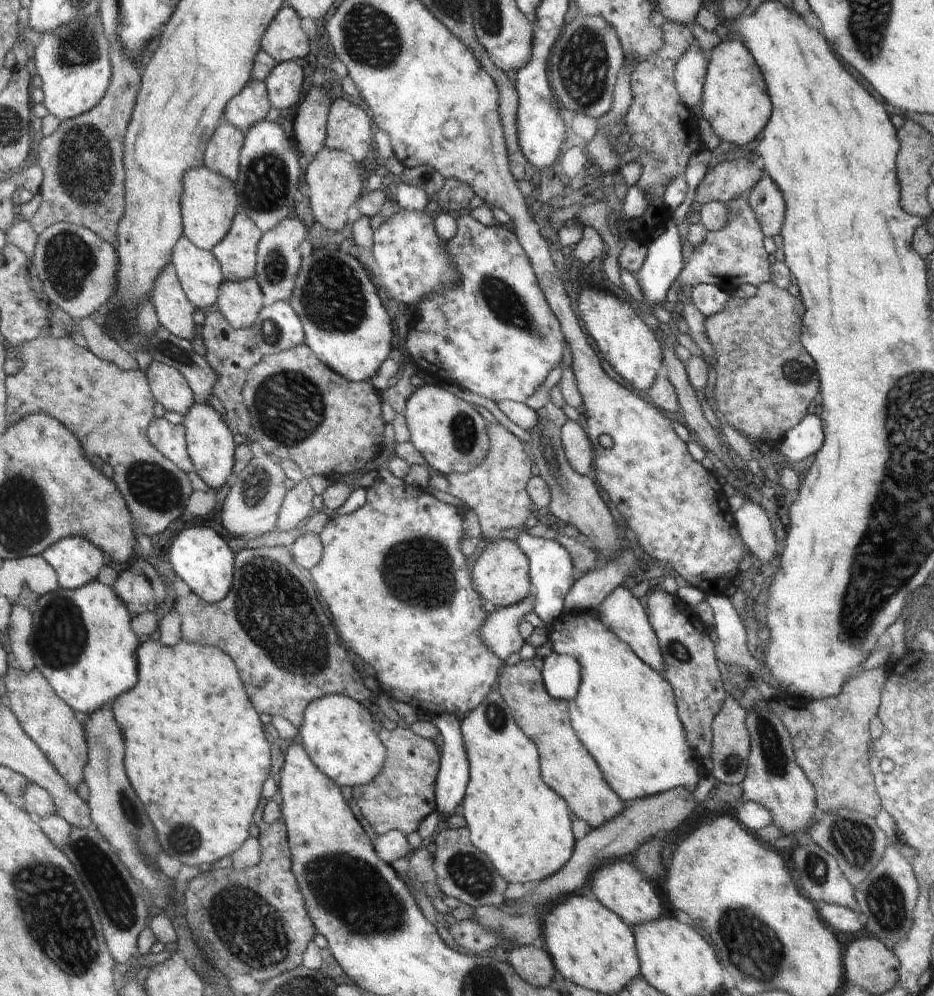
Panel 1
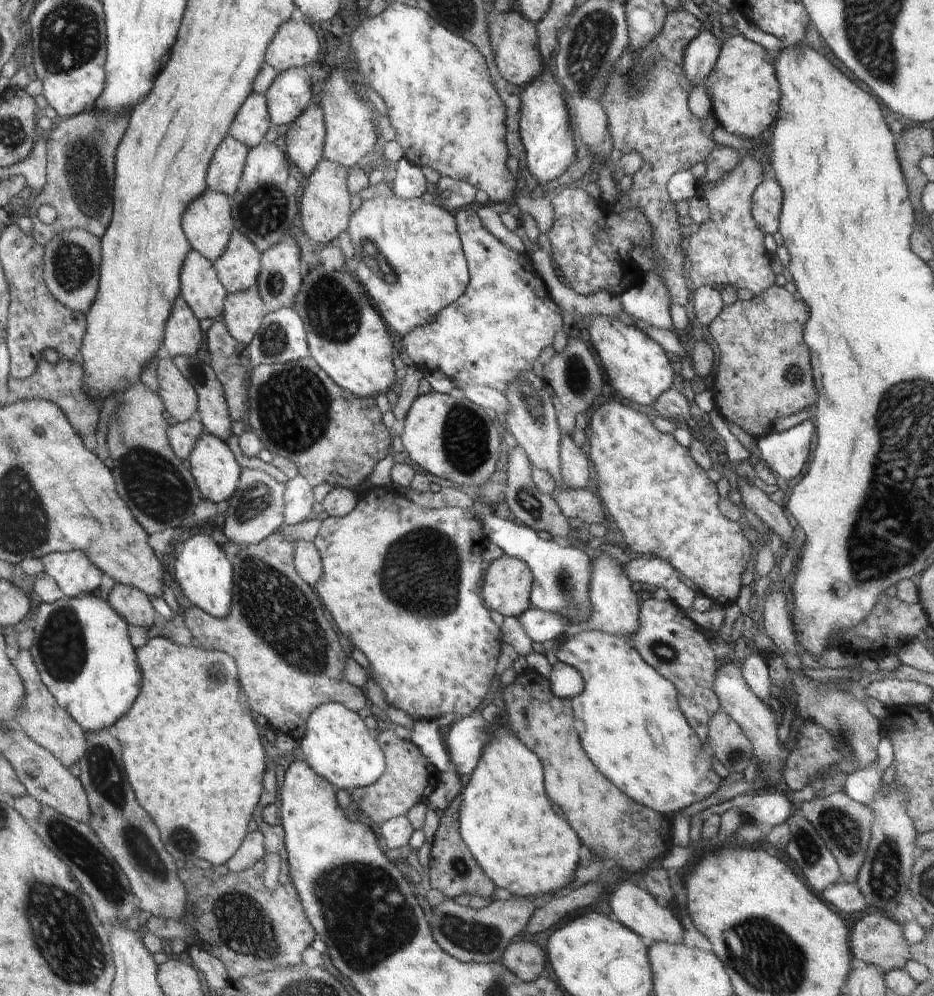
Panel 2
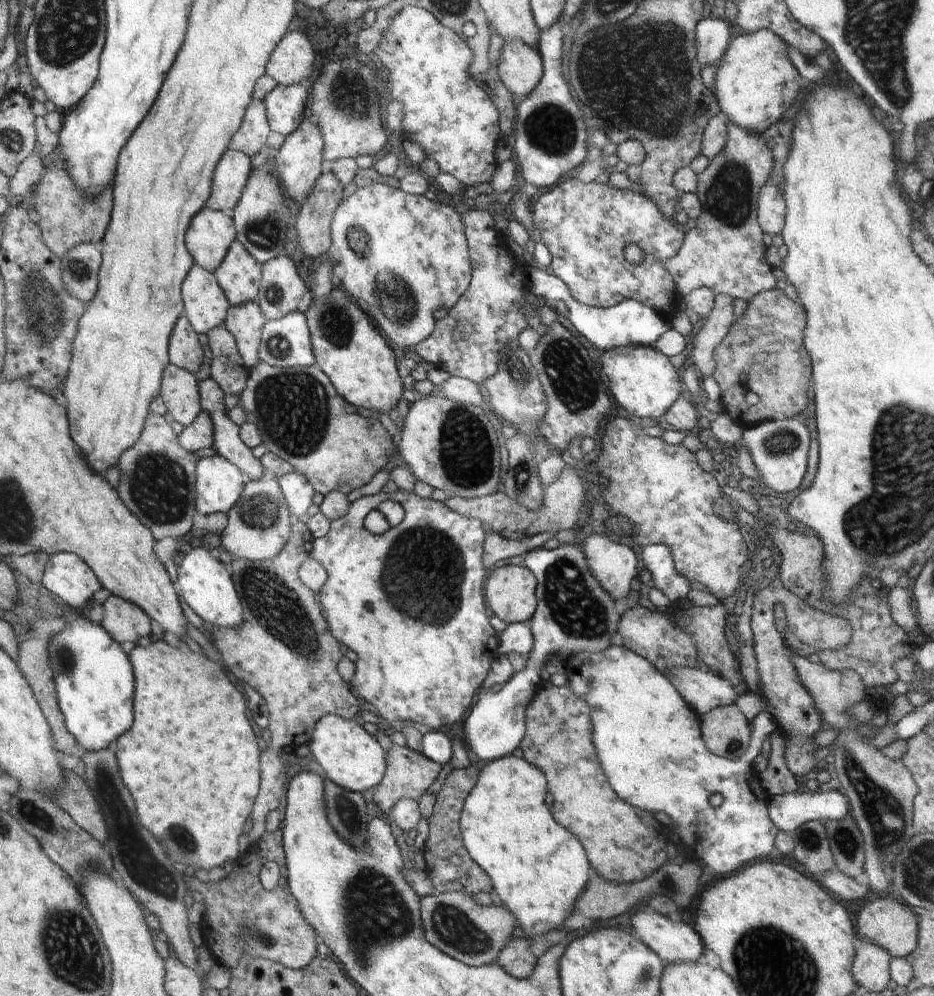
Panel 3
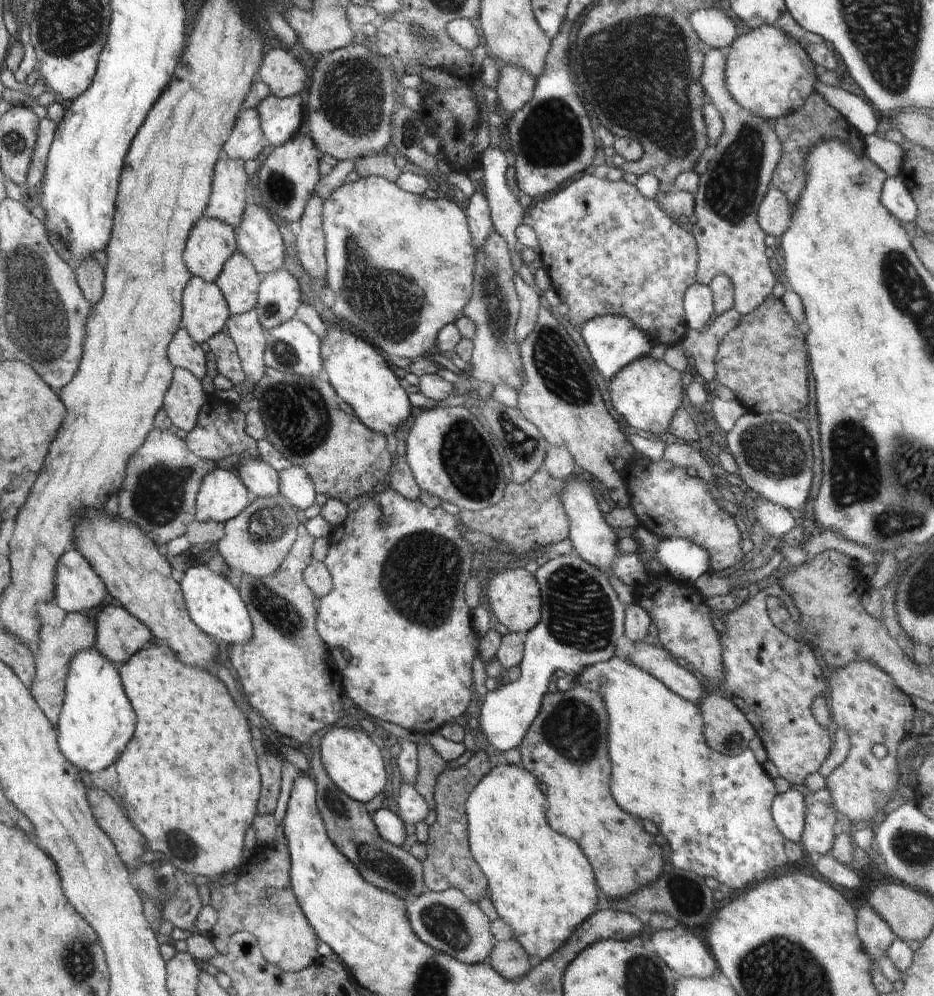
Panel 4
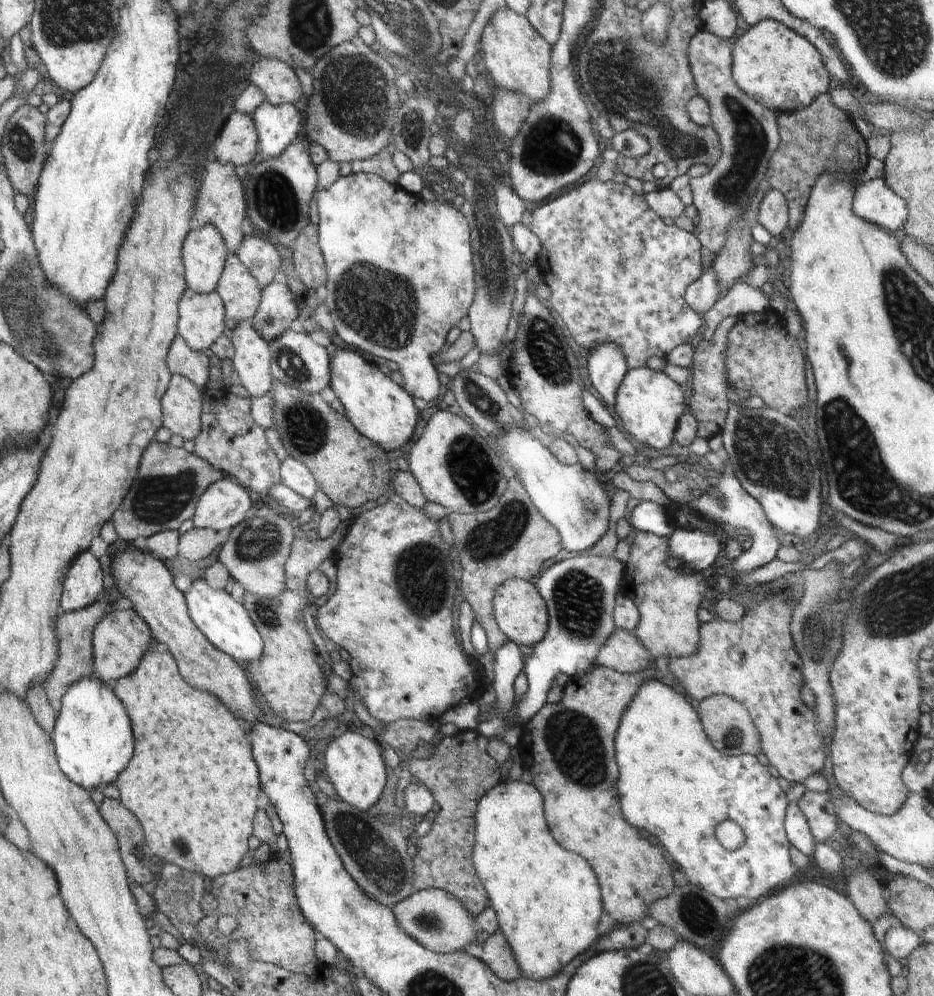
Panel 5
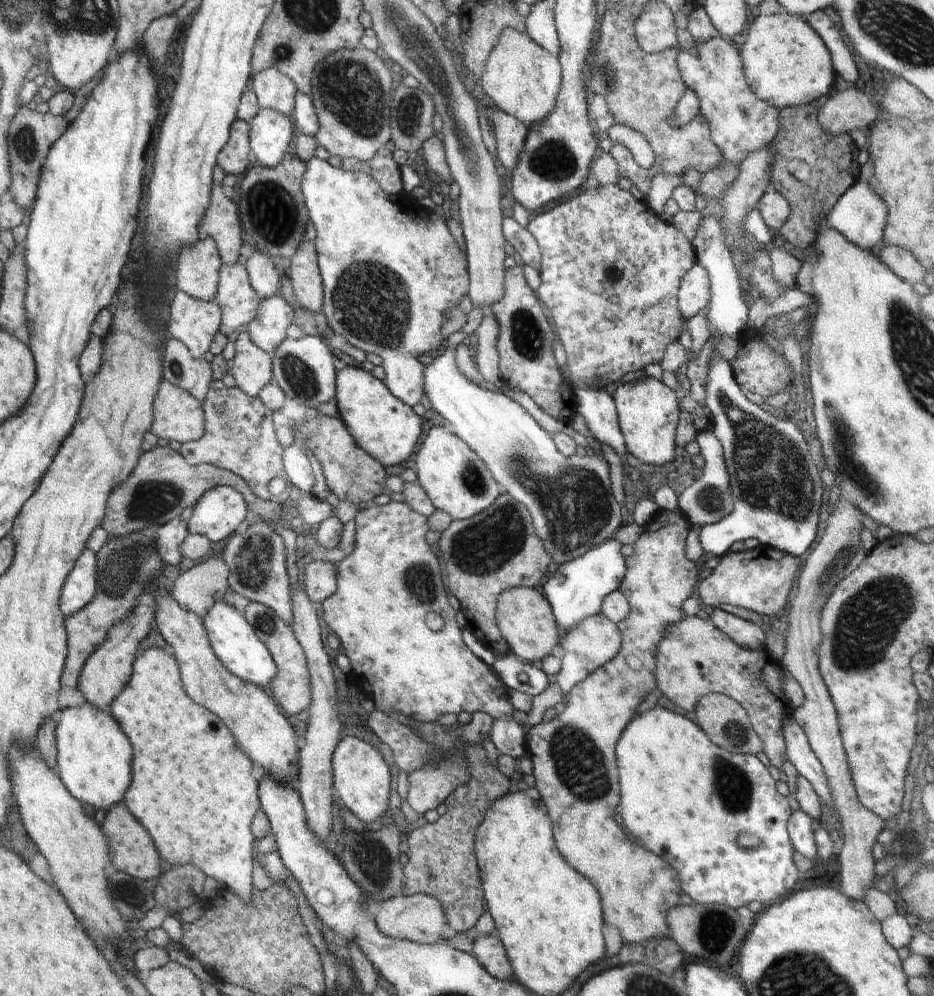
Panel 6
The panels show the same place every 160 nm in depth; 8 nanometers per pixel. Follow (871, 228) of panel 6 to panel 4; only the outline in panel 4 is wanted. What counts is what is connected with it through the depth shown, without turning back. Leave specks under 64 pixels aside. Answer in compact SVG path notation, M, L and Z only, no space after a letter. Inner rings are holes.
M887 177L881 190L881 201L902 224L912 229L917 204L900 177Z

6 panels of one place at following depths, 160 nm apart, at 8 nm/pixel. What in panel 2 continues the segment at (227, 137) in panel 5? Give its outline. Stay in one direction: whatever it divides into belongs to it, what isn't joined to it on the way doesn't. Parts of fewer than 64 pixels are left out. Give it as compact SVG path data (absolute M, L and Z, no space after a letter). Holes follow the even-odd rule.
M252 92L246 104L242 104L242 108L238 110L228 134L248 148L260 143L272 125L267 106L265 95Z

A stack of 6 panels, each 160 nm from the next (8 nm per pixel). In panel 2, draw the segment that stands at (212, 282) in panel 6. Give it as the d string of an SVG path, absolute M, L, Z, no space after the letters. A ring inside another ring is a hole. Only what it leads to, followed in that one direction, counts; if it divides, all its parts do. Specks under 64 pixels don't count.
M206 190L190 208L186 208L186 236L190 236L192 250L215 261L227 247L234 230L230 197L224 193Z

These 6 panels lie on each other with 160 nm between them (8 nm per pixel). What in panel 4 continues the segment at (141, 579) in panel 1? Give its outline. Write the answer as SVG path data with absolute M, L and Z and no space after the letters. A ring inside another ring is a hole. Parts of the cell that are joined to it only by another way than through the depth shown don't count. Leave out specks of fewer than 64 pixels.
M112 604L104 606L97 614L94 622L97 629L95 646L118 667L120 664L132 658L152 638L150 628L124 607L114 606Z

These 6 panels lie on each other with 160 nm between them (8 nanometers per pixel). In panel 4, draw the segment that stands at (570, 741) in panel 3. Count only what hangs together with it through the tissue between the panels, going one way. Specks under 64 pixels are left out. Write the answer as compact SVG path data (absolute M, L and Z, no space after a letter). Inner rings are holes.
M576 682L574 688L568 691L546 691L538 714L517 749L521 754L520 766L530 771L542 784L546 784L550 826L558 834L564 834L578 842L592 864L596 884L602 888L600 896L607 900L618 900L656 880L662 872L664 858L660 846L654 842L654 836L644 830L642 820L628 812L622 812L612 798L610 762L606 754L606 726L607 714L602 697Z

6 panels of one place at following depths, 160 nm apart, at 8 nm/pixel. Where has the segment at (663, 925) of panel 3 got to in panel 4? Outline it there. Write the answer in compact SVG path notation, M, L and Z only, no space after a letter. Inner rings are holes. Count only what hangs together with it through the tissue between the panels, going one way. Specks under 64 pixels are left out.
M660 929L653 931L651 940L656 954L680 977L710 978L717 968L711 952L692 930Z

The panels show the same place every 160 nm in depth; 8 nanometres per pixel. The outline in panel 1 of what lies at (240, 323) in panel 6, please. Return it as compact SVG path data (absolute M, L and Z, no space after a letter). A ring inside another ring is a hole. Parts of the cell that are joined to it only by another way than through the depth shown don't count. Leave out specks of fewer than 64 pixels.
M237 212L233 216L226 236L211 248L224 281L255 276L257 246L262 235L263 232L245 212Z

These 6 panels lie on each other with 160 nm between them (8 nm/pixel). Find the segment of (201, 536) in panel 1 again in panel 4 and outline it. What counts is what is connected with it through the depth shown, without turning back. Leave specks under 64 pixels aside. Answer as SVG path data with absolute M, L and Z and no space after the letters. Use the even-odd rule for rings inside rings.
M198 564L185 571L179 584L182 585L182 592L185 592L189 615L198 628L208 636L230 646L244 644L250 640L253 633L251 616L238 589L228 581L228 578L212 571L207 564Z

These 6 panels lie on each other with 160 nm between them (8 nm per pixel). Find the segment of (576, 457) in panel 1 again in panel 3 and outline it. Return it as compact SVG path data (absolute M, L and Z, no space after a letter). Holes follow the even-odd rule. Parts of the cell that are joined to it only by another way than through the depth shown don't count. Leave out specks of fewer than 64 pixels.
M566 454L566 468L558 480L553 484L544 486L544 494L542 494L542 506L536 510L528 510L522 504L518 504L516 500L512 500L506 492L496 492L492 495L482 498L470 498L464 500L460 496L450 496L445 504L456 514L466 516L466 518L476 518L480 521L484 528L500 534L503 538L509 540L522 541L531 538L537 534L544 532L554 532L572 529L579 520L579 514L583 504L586 502L587 485L581 477L579 470L572 468L572 462Z

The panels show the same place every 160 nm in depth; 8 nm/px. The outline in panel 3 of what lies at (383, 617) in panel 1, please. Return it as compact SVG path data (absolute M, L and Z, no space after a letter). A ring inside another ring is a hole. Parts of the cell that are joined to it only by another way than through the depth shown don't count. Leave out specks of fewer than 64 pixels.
M397 490L392 493L381 491L376 495L365 495L358 498L356 502L350 504L349 510L344 516L331 521L330 530L326 536L313 540L314 546L310 557L320 562L326 568L328 574L326 586L318 593L318 602L324 611L328 632L330 632L330 636L334 636L338 640L338 643L344 649L353 650L358 656L358 660L355 662L354 678L349 683L350 690L357 699L364 700L370 706L373 706L375 714L389 723L400 721L402 723L423 724L431 731L438 730L442 726L452 726L470 708L474 694L488 676L492 662L498 653L499 642L497 640L498 634L491 626L489 617L486 615L488 608L485 605L482 587L484 586L486 570L484 564L482 564L482 554L484 554L483 546L487 531L476 518L460 516L460 514L452 512L445 503L433 499L420 499L414 492ZM384 500L400 503L406 513L404 514L404 520L398 526L388 528L384 534L372 534L372 532L366 530L364 518L370 510L377 509L377 506Z

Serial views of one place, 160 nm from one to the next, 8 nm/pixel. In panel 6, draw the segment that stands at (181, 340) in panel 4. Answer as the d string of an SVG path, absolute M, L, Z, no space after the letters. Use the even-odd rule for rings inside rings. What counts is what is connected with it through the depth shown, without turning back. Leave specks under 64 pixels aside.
M172 336L170 340L166 340L163 375L170 384L186 389L199 401L203 401L212 386L210 384L212 382L212 369L206 359L194 357L189 348L182 344L182 341L176 340Z

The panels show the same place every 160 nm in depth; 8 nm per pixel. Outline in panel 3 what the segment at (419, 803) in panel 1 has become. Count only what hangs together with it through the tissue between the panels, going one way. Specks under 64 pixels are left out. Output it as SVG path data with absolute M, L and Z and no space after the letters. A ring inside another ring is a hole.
M394 744L386 754L386 771L384 779L380 782L380 785L375 788L374 802L378 804L378 808L383 813L389 814L392 806L402 800L402 798L412 798L412 800L418 801L420 796L429 789L429 786L435 782L439 777L443 767L432 760L429 760L426 756L418 754L418 752L412 752L408 746L397 746Z

